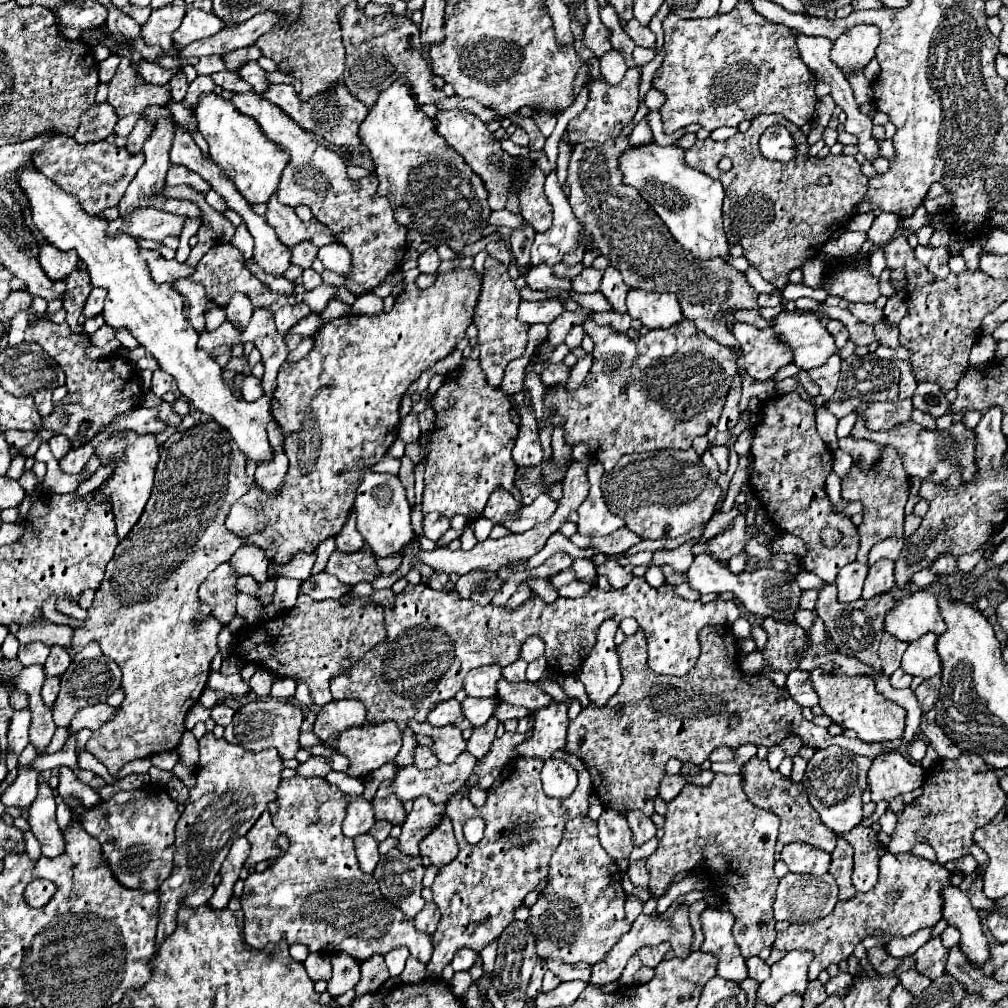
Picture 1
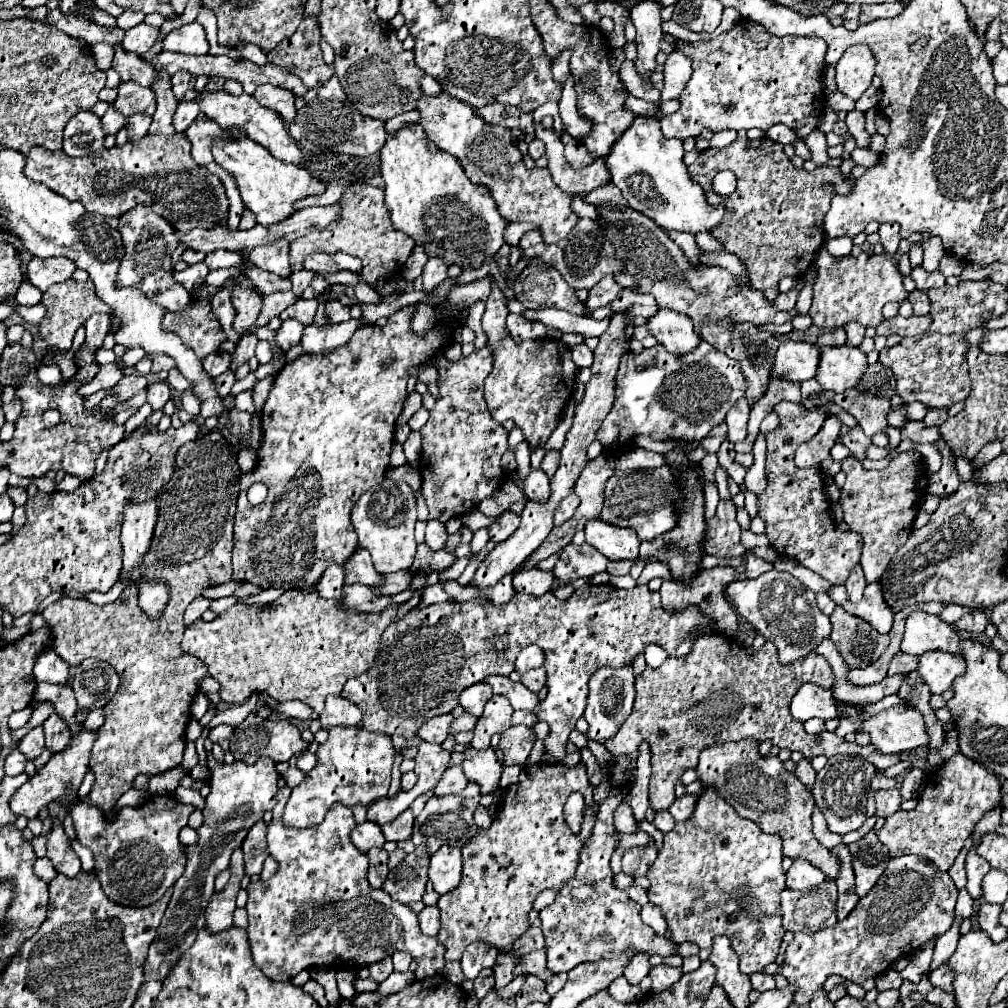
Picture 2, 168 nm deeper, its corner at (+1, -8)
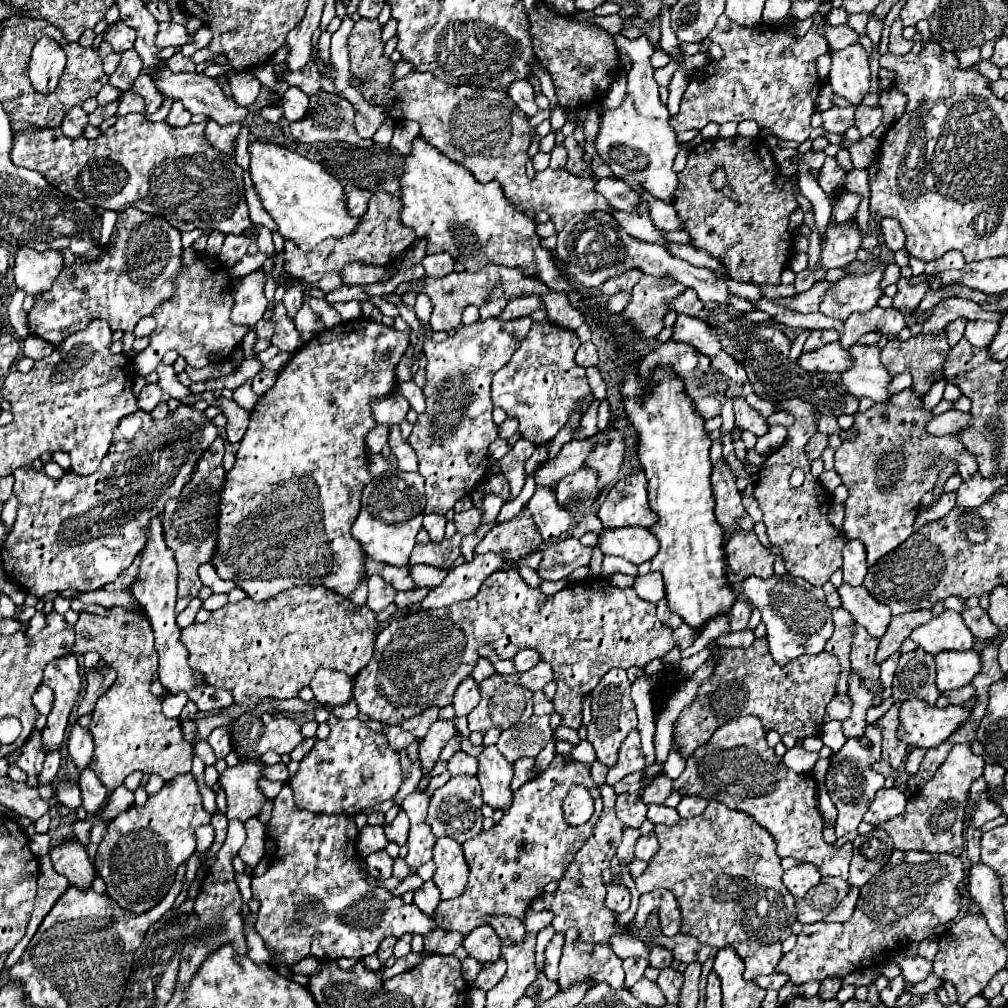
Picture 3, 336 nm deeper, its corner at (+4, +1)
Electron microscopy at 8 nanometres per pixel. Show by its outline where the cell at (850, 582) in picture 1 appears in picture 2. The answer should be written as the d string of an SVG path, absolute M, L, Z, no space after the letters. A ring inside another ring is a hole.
M858 564L858 566L852 568L852 572L850 572L848 580L846 580L848 598L850 598L852 602L860 602L864 588L866 588L866 580L864 580L864 576L862 576L862 568L860 568L860 564Z

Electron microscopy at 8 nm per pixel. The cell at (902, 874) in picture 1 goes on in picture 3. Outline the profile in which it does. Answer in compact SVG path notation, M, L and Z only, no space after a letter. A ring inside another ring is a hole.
M895 849L873 879L861 887L855 911L845 923L817 921L803 925L795 947L783 955L775 971L787 973L795 985L811 979L845 977L847 973L891 961L909 943L923 941L937 925L949 923L959 913L957 885L965 881L959 857Z

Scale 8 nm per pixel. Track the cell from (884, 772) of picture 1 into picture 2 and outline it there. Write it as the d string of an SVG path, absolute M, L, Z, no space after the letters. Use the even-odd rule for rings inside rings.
M894 788L894 790L878 790L874 794L874 800L876 800L876 816L878 818L888 818L888 816L892 816L894 812L900 810L902 796L900 796L898 788Z

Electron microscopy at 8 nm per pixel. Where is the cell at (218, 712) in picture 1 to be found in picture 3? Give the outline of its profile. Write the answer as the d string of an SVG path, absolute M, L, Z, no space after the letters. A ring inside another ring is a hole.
M217 727L213 729L213 733L209 735L209 745L213 747L217 757L225 757L231 751L231 743L229 743L229 731L227 727Z

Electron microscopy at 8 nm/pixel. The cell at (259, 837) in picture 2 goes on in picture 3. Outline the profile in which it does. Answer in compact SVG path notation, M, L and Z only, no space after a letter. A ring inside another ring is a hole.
M251 817L245 821L245 829L247 829L247 841L241 847L239 857L243 859L245 865L255 867L265 853L265 839L267 839L265 837L265 825L257 817Z

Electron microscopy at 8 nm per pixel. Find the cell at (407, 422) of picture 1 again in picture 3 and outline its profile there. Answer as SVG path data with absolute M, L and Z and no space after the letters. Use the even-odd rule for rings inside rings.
M413 381L399 383L399 393L403 397L407 397L411 409L415 409L417 413L423 413L425 411L425 395L423 395L423 391Z

